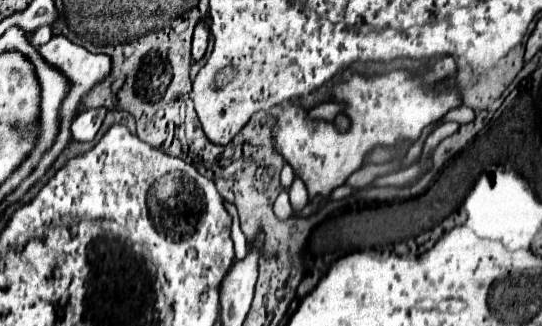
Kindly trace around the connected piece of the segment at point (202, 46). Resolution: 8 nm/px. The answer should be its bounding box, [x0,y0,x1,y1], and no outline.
[191,17,211,61]

